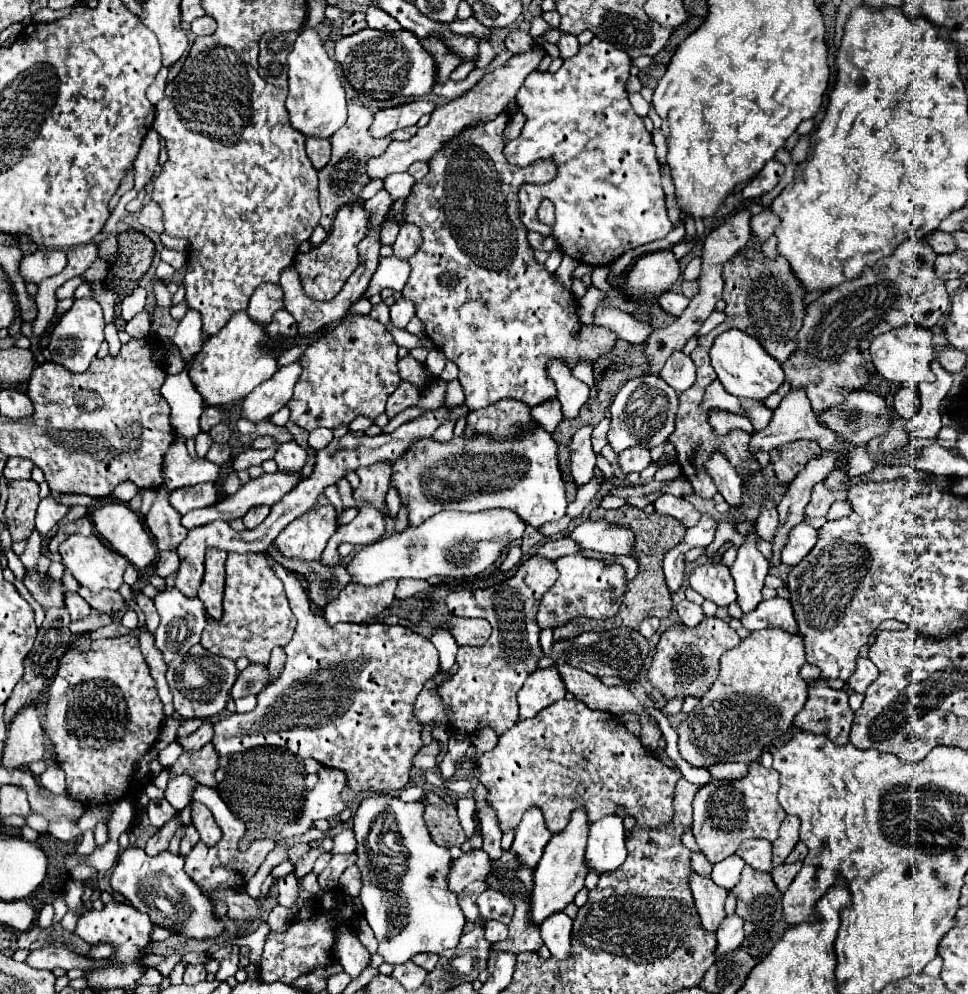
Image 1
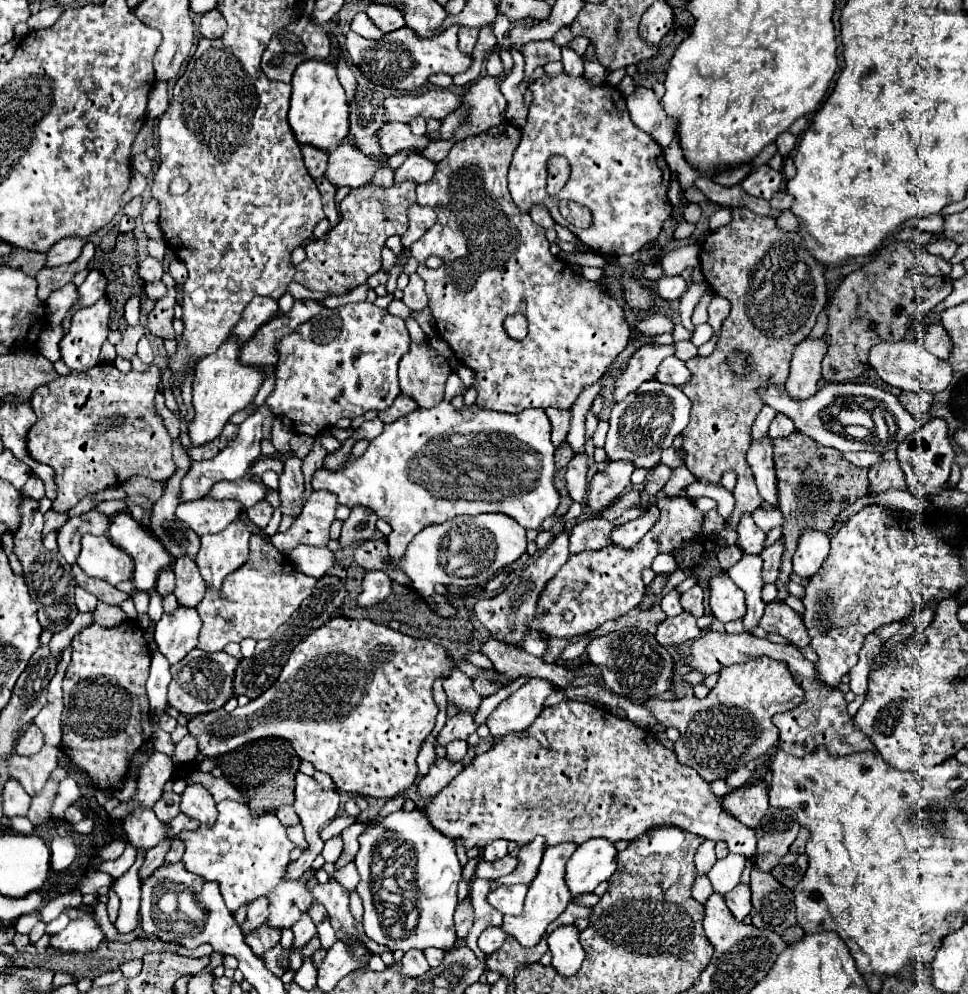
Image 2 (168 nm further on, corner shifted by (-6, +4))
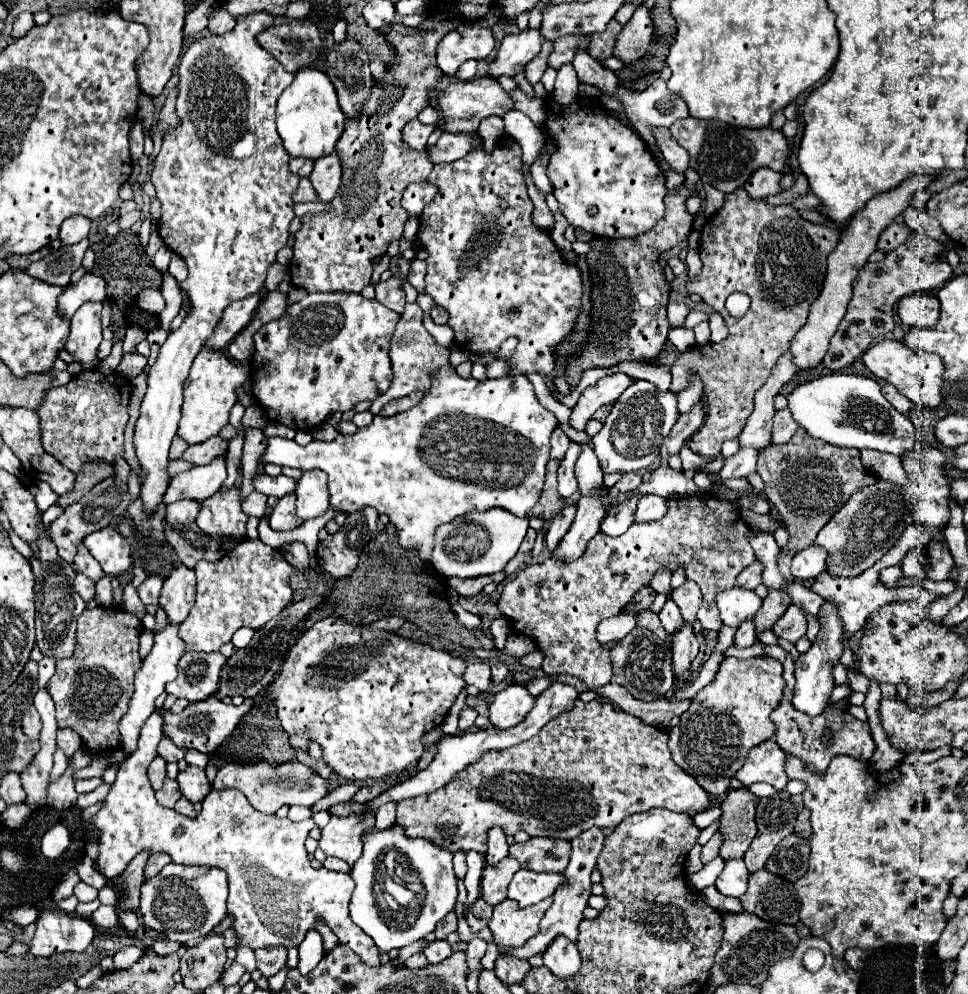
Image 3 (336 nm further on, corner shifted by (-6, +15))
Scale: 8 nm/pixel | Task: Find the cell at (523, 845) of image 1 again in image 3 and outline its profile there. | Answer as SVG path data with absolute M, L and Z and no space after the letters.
M502 860L496 866L486 866L482 872L482 894L480 898L490 906L496 906L506 900L506 888L512 876L520 870L518 860Z

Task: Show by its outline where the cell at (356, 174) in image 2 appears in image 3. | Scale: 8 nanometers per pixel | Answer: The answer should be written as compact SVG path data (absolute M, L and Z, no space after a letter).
M336 152L324 156L324 160L316 160L308 178L318 194L318 202L330 202L340 186L340 160L336 160Z

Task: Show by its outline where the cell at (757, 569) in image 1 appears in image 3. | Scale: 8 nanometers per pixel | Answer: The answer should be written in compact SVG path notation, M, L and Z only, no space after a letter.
M752 620L748 624L742 624L738 630L736 630L736 636L734 636L734 646L736 648L748 648L756 642L756 634L754 634L754 624Z

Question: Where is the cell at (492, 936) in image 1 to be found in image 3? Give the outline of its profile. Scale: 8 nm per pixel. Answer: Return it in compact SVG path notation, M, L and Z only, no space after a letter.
M474 938L474 940L468 944L468 948L466 948L466 964L468 964L468 970L466 970L466 972L468 972L468 974L474 972L474 970L482 970L480 960L482 960L484 952L486 952L486 942L484 942L484 940Z

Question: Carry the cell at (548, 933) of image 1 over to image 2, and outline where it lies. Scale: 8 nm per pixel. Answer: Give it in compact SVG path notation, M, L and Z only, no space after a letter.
M560 925L548 935L548 947L552 953L552 967L560 975L568 977L580 969L584 961L584 949L580 945L580 931L576 925Z

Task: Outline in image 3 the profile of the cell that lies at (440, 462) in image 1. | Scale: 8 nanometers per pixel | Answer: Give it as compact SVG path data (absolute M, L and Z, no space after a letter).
M450 364L438 368L432 374L432 386L422 400L396 416L374 416L372 424L360 428L352 436L338 434L332 442L312 440L306 446L298 446L286 438L266 438L266 450L260 454L258 464L278 464L300 470L320 468L328 474L330 504L346 512L372 506L380 514L386 514L398 528L402 548L416 550L424 560L430 560L434 548L434 534L440 524L452 522L472 510L504 508L518 518L524 518L528 510L540 498L544 486L544 472L550 460L550 434L556 428L552 412L540 406L534 388L526 376L488 378L478 382L474 378L462 378Z

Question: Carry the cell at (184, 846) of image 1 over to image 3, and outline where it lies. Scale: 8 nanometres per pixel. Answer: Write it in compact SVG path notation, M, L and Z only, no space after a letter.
M156 854L156 856L150 856L148 862L146 862L146 868L144 868L144 880L150 880L154 876L158 876L158 872L168 864L168 854Z

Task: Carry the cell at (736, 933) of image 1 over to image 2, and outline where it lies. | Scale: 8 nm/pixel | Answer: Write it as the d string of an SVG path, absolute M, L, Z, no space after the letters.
M736 885L730 893L724 895L726 897L726 905L732 911L732 915L736 917L736 921L744 921L744 917L750 913L752 903L750 903L750 887L748 885Z

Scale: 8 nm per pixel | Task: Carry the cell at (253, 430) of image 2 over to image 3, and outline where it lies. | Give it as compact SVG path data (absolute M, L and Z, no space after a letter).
M216 458L212 460L212 464L206 466L194 466L192 470L180 472L170 480L170 486L164 494L164 502L172 504L184 498L202 502L214 492L218 492L224 480L226 480L226 458Z

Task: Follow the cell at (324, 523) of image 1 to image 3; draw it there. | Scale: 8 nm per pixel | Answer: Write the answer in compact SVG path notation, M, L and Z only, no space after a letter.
M308 470L302 474L296 486L296 508L302 520L316 518L328 510L328 484L320 470Z

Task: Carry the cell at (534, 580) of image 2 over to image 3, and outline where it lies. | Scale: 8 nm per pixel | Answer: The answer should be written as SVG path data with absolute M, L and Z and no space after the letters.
M570 504L570 506L566 506L560 514L556 514L556 516L550 520L548 530L546 530L546 536L544 536L548 552L552 552L552 548L556 548L556 544L562 540L564 532L568 532L568 528L570 528L570 524L572 524L572 520L574 520L574 514L576 514L576 506Z

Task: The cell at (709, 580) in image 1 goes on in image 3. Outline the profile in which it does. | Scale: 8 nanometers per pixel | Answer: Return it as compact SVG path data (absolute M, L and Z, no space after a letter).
M742 588L718 592L716 602L722 622L730 628L738 628L744 620L752 620L762 604L762 600L754 592L744 592Z

